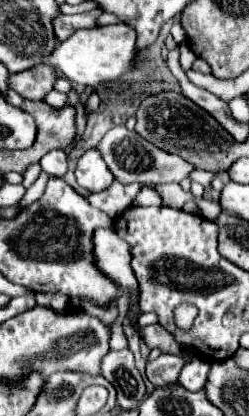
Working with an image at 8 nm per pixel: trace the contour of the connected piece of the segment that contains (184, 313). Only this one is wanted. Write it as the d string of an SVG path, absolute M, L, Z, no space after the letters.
M183 303L174 310L177 326L185 331L188 331L191 328L197 315L198 309L192 304Z

